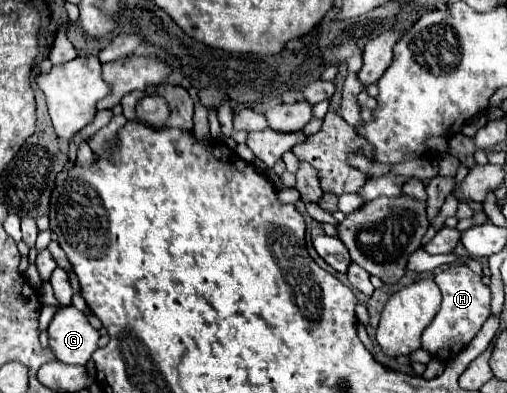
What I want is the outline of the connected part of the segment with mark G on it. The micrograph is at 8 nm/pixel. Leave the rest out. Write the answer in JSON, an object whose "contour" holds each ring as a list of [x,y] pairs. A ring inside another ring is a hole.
{"contour":[[[73,305],[61,307],[55,313],[47,335],[49,349],[55,353],[57,361],[67,365],[85,365],[99,343],[99,331],[93,329],[87,317]]]}

